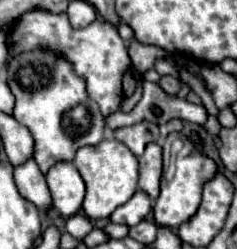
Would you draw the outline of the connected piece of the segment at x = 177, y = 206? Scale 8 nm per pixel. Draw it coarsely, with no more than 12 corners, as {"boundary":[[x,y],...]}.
{"boundary":[[183,133],[163,143],[161,193],[153,215],[177,229],[217,173]]}

